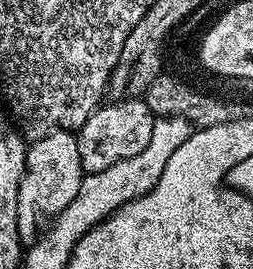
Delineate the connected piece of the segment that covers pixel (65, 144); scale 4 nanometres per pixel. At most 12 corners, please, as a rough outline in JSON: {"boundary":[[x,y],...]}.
{"boundary":[[69,130],[26,152],[16,231],[33,240],[84,178]]}

